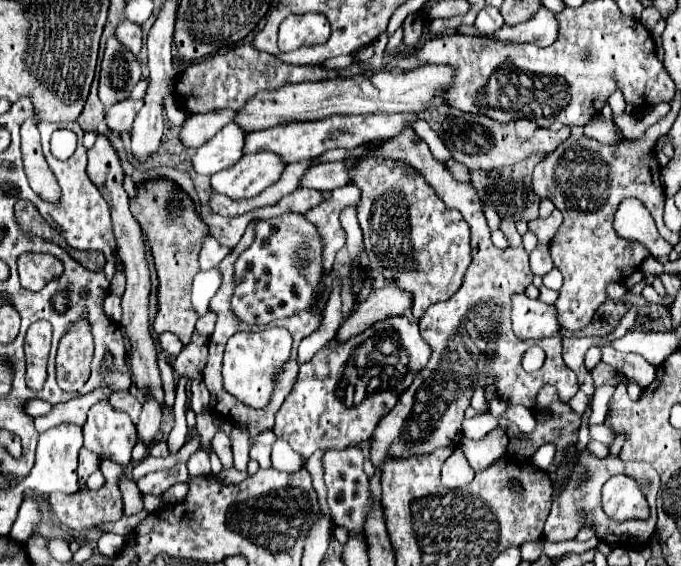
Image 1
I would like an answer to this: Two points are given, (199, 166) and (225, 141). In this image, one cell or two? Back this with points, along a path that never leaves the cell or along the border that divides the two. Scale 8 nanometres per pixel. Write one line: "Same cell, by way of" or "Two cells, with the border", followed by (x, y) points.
Same cell, by way of (211, 150)

